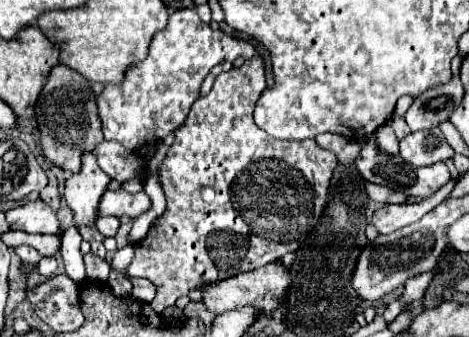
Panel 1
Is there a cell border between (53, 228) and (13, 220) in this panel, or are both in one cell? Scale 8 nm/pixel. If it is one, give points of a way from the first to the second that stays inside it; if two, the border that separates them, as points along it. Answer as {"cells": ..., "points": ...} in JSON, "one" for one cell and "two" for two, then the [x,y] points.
{"cells":"one","points":[[32,214]]}

